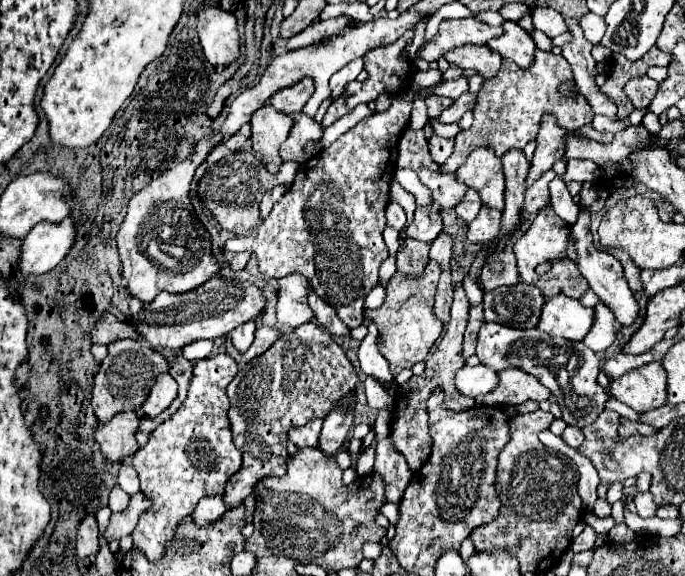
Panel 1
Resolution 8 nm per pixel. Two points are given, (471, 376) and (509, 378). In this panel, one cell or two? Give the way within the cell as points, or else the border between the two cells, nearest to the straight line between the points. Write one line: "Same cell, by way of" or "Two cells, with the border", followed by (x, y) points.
Two cells, with the border (475, 398), (479, 396), (484, 396), (486, 395), (486, 393), (490, 393), (490, 391), (493, 391), (497, 387), (499, 381), (497, 372)

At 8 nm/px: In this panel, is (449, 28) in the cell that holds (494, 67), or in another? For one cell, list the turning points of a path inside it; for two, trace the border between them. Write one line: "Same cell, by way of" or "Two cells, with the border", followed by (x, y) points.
Two cells, with the border (444, 56), (446, 53), (449, 53), (451, 50), (454, 50), (456, 47), (465, 46), (465, 44), (486, 44)

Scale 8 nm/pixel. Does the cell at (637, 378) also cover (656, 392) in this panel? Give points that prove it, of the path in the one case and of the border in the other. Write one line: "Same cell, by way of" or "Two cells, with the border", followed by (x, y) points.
Same cell, by way of (645, 390)

